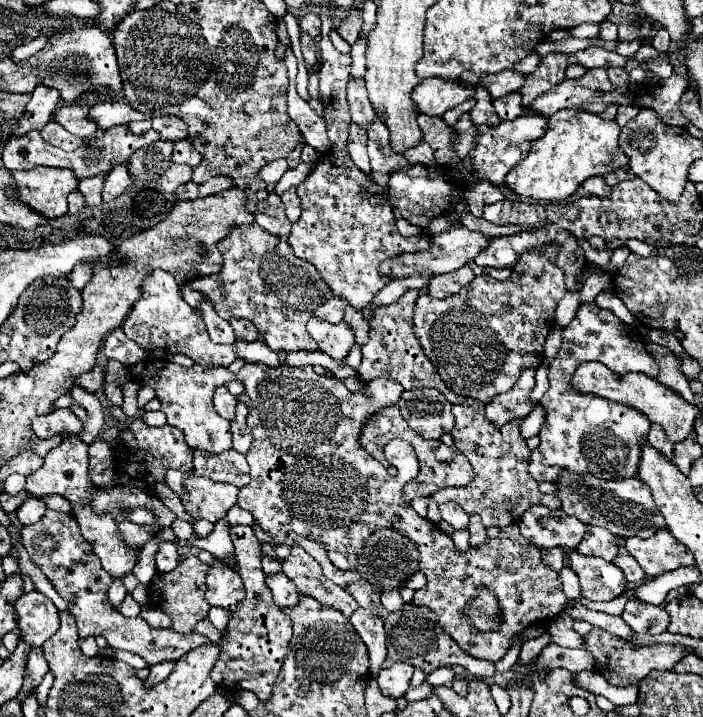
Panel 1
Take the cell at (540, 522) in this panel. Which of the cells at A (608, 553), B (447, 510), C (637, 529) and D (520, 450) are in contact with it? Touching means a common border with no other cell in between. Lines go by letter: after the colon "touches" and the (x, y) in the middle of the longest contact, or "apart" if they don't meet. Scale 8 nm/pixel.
A: touches (583, 538)
B: apart
C: touches (574, 517)
D: touches (541, 505)

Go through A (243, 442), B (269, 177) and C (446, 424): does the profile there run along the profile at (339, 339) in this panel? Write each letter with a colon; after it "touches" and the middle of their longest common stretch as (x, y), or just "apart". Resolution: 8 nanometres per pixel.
A: apart
B: apart
C: apart

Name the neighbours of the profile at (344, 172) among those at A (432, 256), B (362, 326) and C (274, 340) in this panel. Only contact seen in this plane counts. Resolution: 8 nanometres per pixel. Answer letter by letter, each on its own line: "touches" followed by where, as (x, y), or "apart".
A: touches (397, 255)
B: touches (354, 307)
C: touches (317, 271)

